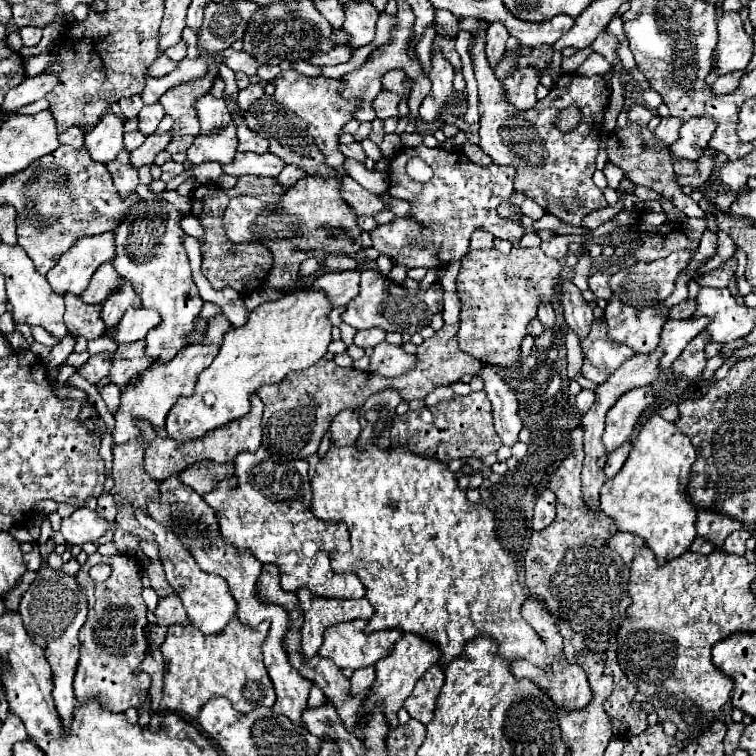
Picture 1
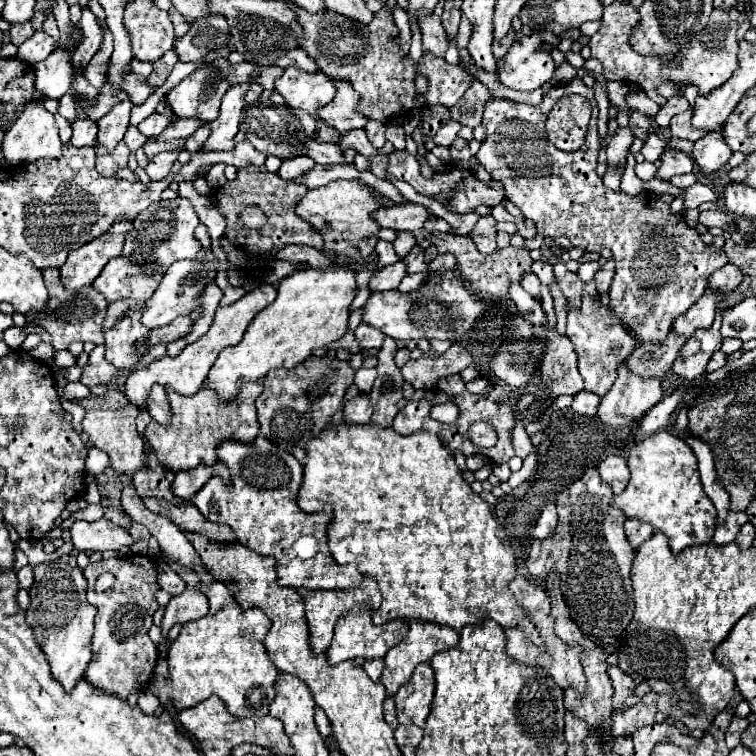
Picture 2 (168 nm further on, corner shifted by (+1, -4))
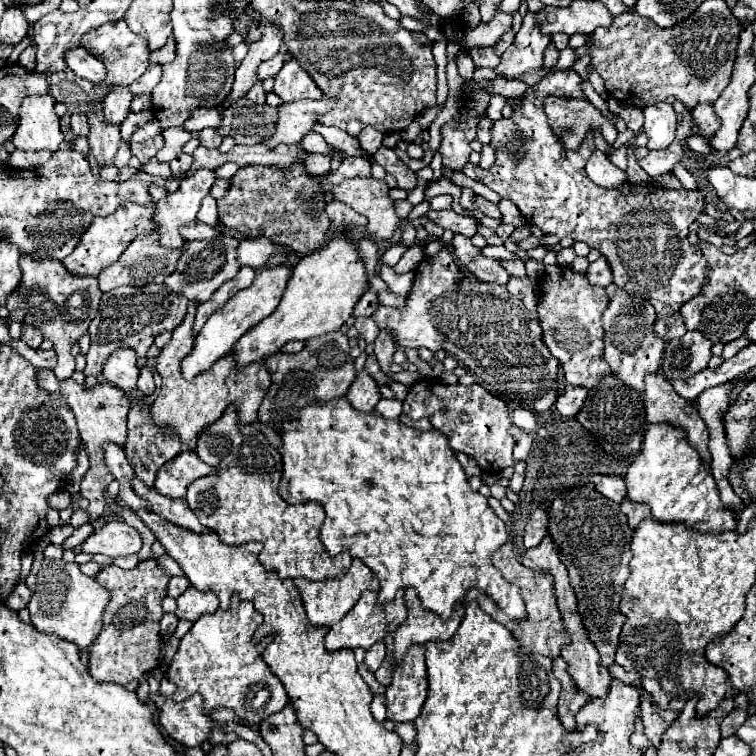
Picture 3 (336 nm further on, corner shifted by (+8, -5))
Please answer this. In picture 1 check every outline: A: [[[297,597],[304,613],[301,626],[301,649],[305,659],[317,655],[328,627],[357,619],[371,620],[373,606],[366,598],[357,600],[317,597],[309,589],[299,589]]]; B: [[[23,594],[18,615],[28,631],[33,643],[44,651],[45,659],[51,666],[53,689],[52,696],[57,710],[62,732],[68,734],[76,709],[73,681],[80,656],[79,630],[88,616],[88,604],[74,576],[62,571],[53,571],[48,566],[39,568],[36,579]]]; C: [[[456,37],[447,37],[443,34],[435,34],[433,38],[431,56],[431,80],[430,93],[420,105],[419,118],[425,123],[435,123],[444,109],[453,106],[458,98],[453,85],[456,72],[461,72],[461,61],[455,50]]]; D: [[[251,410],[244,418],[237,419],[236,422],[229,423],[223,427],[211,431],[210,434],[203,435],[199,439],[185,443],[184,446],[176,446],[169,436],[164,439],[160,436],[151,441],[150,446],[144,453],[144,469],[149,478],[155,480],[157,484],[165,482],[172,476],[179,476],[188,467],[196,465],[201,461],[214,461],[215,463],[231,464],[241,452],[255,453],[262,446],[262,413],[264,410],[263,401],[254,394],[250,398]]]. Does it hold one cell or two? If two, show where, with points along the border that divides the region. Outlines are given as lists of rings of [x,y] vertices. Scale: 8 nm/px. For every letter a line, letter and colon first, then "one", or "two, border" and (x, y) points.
A: one
B: one
C: two, border (432, 54), (439, 53), (455, 72)
D: one

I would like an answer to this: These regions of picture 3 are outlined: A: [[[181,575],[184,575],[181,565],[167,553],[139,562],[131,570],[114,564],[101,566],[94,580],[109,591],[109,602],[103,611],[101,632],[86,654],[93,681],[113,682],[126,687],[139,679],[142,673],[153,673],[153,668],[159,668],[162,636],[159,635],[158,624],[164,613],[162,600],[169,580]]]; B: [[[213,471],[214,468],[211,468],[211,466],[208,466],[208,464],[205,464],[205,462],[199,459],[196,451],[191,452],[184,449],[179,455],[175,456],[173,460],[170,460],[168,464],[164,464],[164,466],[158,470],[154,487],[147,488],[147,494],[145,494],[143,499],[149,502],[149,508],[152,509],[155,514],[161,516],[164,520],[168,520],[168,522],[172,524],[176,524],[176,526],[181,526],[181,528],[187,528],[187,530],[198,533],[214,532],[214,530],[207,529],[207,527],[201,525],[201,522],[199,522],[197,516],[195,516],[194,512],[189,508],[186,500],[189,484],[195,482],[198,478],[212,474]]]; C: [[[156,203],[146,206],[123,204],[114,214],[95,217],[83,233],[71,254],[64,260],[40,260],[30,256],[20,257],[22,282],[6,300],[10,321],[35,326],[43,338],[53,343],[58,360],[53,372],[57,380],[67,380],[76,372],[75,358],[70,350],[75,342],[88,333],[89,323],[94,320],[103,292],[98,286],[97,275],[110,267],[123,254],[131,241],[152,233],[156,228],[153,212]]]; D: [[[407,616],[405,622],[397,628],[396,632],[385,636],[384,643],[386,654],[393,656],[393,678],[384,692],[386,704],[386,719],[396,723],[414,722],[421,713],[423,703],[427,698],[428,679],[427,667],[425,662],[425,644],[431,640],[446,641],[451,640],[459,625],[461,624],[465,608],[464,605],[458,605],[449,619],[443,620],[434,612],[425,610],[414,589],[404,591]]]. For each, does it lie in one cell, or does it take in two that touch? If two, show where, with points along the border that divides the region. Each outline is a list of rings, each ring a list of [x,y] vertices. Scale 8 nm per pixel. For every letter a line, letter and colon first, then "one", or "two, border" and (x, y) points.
A: two, border (154, 557), (155, 561), (172, 576)
B: two, border (154, 486), (162, 495), (185, 499)
C: two, border (60, 261), (71, 274), (81, 276), (92, 275), (95, 277)
D: two, border (424, 645), (413, 645), (404, 654), (396, 669)

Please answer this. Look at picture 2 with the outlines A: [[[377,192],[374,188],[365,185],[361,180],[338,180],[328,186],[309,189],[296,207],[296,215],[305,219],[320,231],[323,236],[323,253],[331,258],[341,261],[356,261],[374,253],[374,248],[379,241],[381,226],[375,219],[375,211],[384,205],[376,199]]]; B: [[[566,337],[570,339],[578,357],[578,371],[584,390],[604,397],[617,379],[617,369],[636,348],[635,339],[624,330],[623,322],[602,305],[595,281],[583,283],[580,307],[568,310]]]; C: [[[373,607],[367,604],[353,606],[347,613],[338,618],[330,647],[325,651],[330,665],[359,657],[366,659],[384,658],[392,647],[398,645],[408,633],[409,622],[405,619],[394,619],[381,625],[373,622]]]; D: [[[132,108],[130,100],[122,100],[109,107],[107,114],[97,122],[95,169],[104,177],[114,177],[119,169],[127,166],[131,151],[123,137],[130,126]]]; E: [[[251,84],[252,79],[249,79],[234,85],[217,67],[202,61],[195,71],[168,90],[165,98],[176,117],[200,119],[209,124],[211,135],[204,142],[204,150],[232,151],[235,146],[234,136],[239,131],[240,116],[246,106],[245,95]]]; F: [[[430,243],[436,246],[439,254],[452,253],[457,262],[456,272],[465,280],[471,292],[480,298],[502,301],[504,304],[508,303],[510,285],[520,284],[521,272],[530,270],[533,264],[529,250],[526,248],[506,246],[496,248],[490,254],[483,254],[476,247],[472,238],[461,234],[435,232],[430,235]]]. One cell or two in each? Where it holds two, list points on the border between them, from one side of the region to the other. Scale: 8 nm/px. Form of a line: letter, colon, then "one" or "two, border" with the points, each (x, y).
A: one
B: one
C: one
D: two, border (122, 139), (111, 150), (101, 144), (96, 145)
E: two, border (232, 83), (221, 98), (216, 118), (209, 124)
F: one

